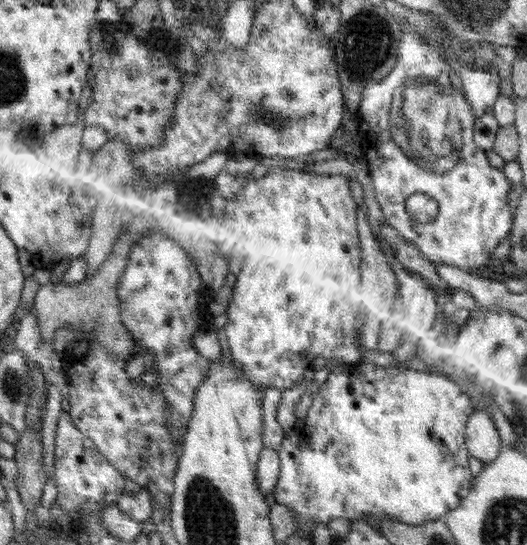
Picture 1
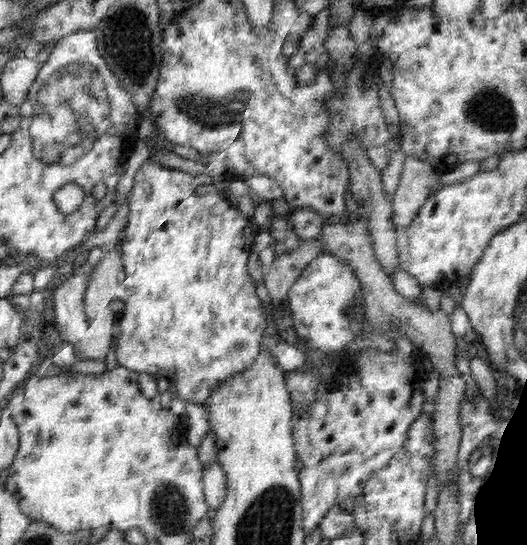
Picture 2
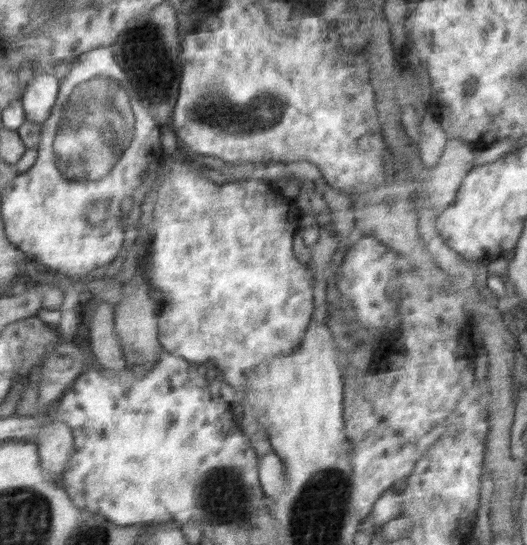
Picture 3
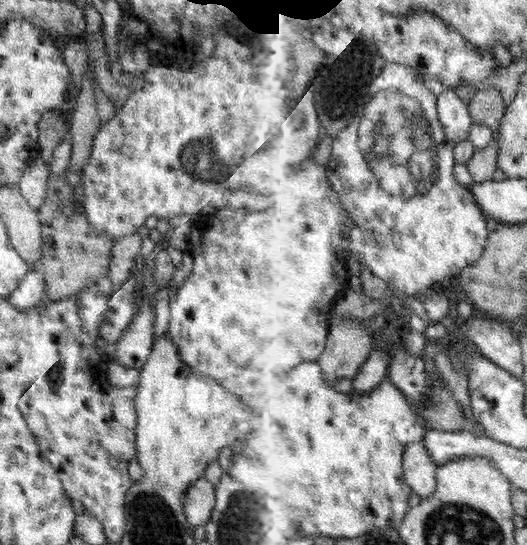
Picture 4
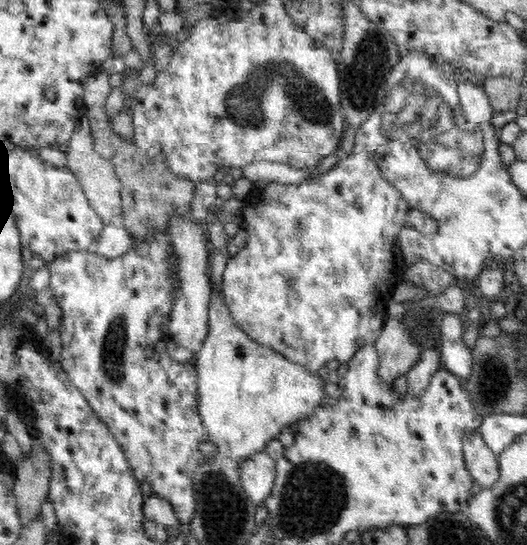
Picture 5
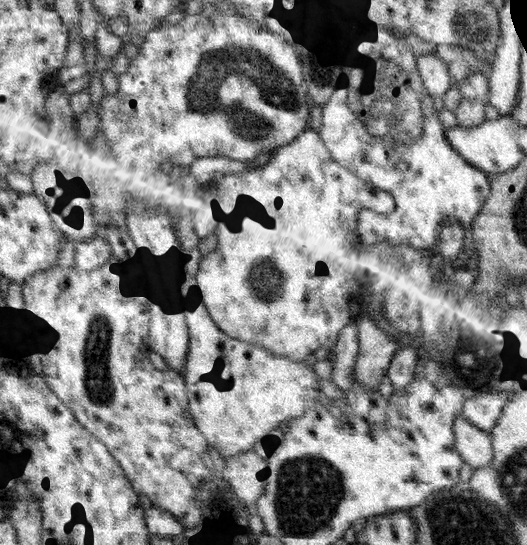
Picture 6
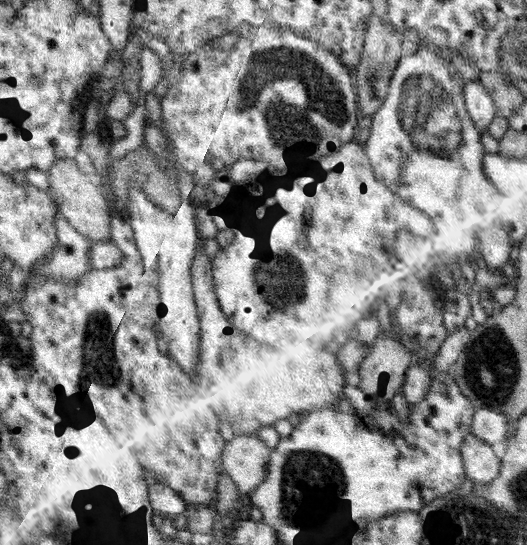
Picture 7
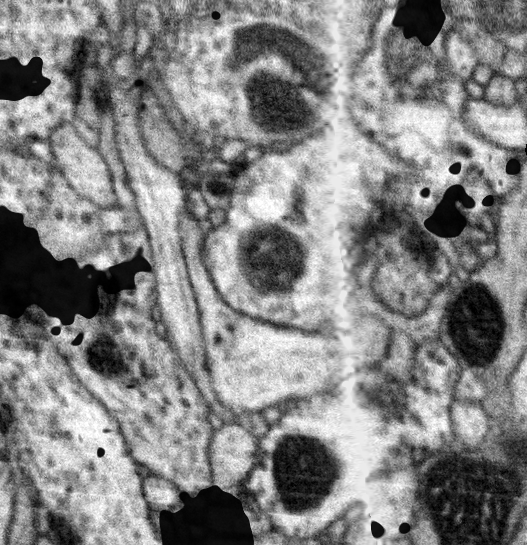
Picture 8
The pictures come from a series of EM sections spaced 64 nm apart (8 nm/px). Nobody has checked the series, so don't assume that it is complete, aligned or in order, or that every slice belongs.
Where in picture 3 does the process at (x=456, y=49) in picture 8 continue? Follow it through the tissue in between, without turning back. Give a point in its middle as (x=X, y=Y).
(x=37, y=100)

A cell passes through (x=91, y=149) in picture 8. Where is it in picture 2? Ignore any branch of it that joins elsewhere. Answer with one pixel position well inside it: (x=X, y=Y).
(x=417, y=177)

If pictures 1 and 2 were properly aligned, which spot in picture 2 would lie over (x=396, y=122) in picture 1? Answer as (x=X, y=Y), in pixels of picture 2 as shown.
(x=98, y=113)

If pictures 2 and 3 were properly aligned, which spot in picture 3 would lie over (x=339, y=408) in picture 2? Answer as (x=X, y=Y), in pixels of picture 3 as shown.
(x=390, y=388)

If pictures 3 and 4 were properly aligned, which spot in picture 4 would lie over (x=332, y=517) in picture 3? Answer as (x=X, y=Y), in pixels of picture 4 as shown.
(x=140, y=539)

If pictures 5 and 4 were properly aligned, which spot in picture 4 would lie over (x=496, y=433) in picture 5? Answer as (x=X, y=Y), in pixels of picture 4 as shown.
(x=436, y=450)

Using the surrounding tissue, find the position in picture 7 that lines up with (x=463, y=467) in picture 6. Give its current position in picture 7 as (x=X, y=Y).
(x=469, y=476)

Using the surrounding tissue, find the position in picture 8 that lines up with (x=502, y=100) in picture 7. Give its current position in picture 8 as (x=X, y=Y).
(x=485, y=46)

